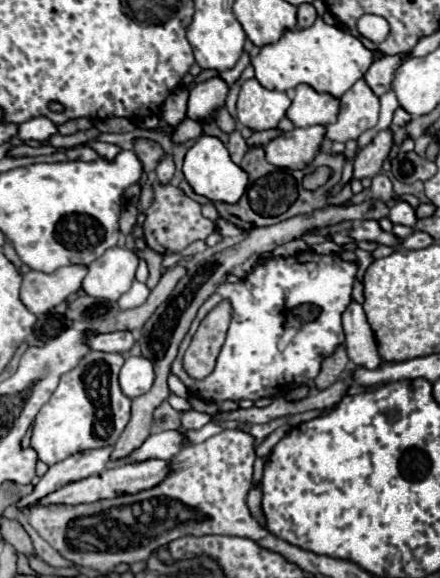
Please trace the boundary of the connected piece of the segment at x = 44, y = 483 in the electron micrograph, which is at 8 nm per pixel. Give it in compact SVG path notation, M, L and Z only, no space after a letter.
M103 446L101 450L83 450L81 454L73 454L65 460L53 464L45 472L45 476L35 484L35 490L29 496L21 498L17 508L27 512L39 498L47 496L49 492L55 492L69 482L83 480L83 478L89 478L93 474L101 474L101 470L107 468L111 450L113 450L111 446Z

